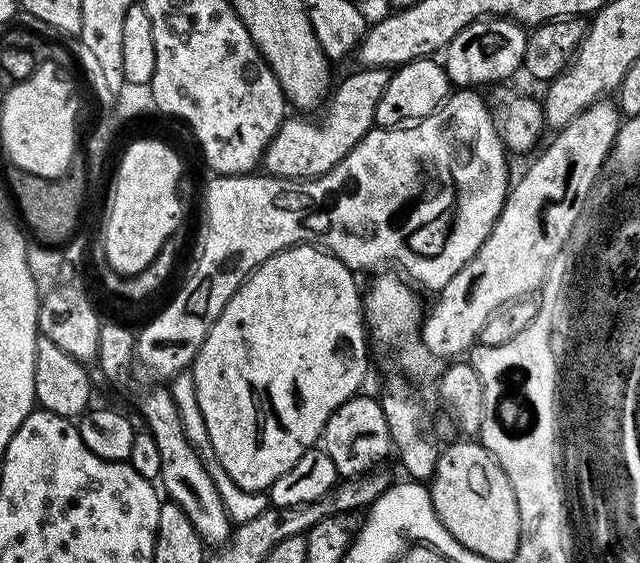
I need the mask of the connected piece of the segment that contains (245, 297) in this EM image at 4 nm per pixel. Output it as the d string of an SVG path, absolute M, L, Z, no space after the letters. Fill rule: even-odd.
M301 245L299 247L287 247L274 257L266 260L261 267L257 267L240 287L230 297L226 309L214 321L206 341L198 349L190 368L194 377L194 389L198 389L198 409L202 409L202 418L206 420L206 433L210 433L210 445L213 456L220 462L222 469L230 478L239 483L242 489L247 491L263 492L264 487L271 488L273 477L279 476L289 465L296 462L305 450L313 446L312 443L324 434L324 423L329 415L334 414L347 399L361 390L364 378L368 375L368 347L370 348L370 336L364 322L364 304L362 302L362 287L356 284L357 276L338 257L315 245Z

